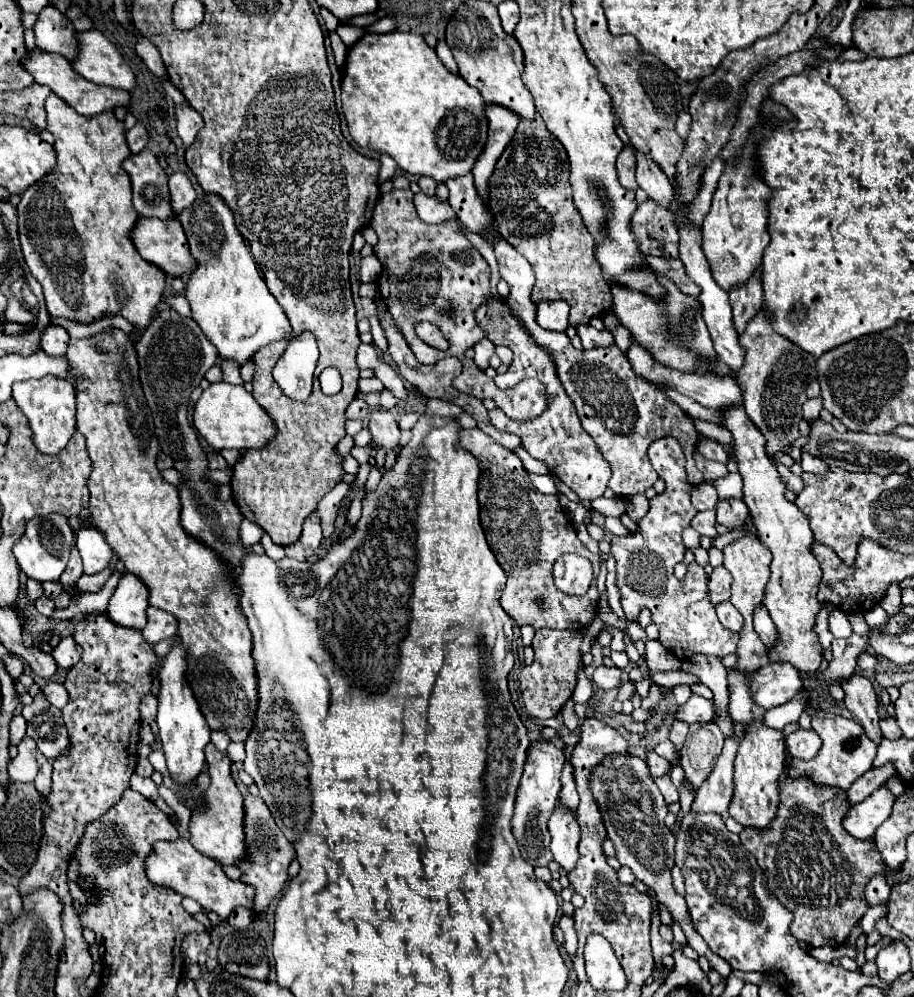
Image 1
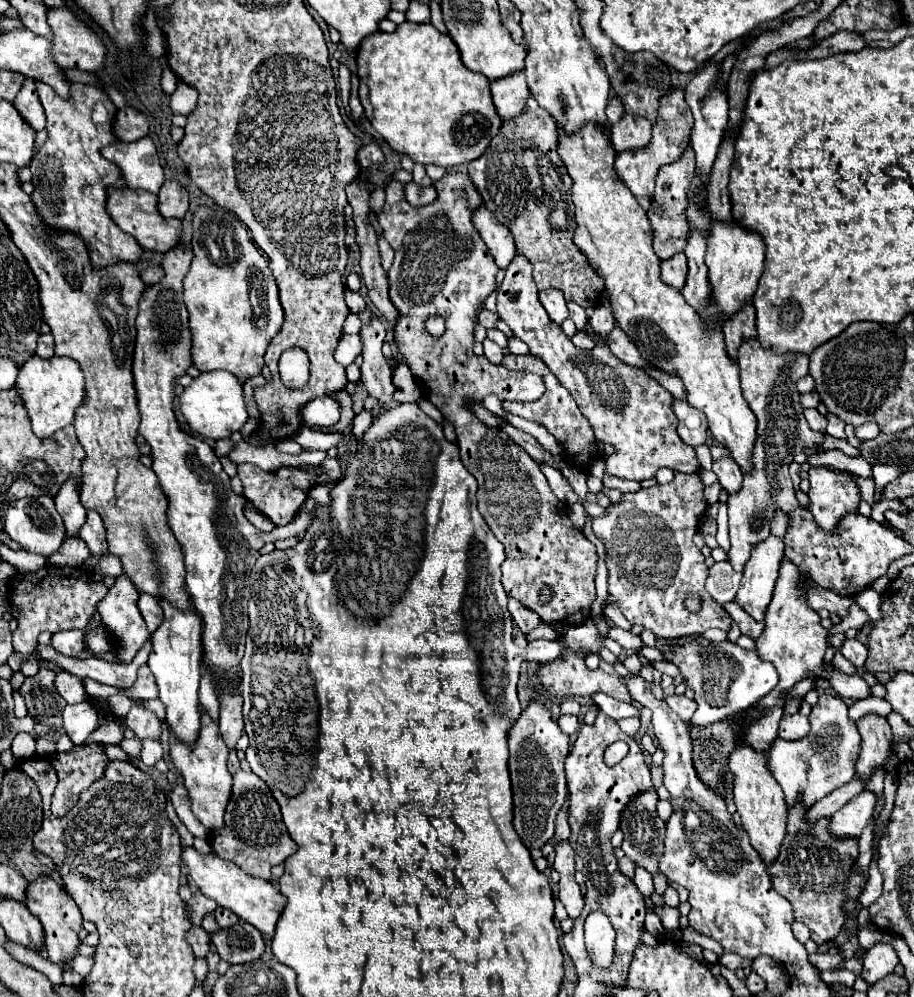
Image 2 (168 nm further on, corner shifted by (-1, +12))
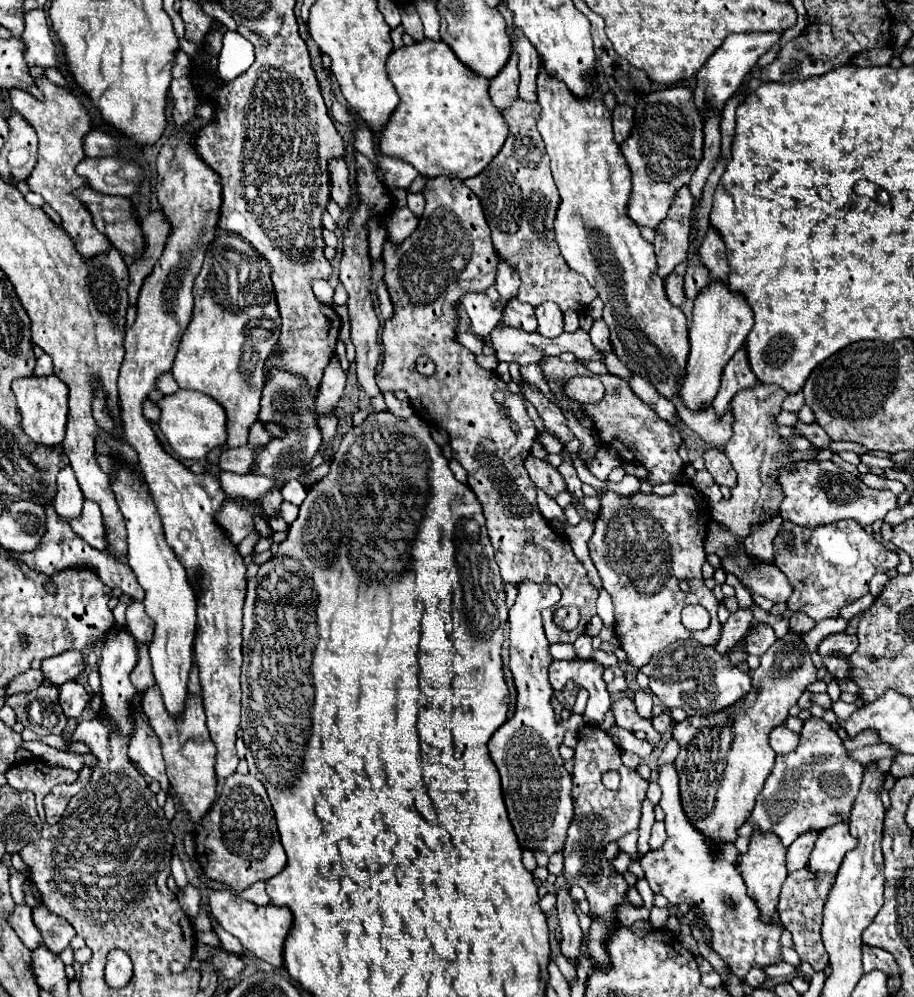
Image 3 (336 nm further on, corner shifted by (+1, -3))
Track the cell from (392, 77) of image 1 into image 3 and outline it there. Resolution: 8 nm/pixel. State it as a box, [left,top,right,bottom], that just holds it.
[378,39,508,181]

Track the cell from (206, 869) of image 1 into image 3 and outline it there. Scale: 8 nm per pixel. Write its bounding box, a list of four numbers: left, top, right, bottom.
[208,889,292,967]

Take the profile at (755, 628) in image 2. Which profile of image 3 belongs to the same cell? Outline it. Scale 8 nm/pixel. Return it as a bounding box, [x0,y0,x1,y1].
[736,625,776,657]

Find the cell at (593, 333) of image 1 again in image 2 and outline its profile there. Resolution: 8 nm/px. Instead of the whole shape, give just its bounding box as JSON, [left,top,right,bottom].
[568,302,588,330]

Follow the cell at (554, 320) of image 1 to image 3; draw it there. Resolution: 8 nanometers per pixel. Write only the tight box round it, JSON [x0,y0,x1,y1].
[536,303,562,337]

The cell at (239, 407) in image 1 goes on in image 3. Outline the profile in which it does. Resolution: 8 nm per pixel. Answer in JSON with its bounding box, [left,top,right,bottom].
[158,391,228,461]

